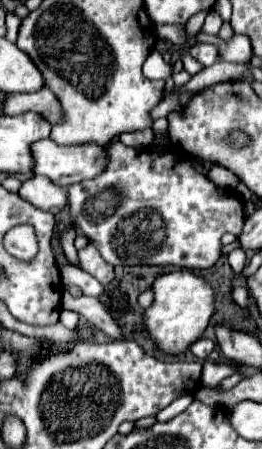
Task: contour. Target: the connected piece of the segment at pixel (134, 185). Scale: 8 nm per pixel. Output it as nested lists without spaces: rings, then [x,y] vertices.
[[[111,141],[109,145],[105,145],[107,159],[109,159],[105,171],[99,173],[97,177],[93,177],[93,179],[75,183],[75,185],[71,185],[67,189],[67,193],[69,193],[69,207],[71,207],[71,219],[73,219],[77,235],[85,235],[99,249],[99,253],[103,255],[103,259],[109,265],[161,265],[161,267],[163,265],[173,265],[173,267],[183,267],[183,269],[209,269],[209,267],[213,267],[217,263],[217,259],[221,257],[221,235],[223,233],[235,233],[235,235],[241,233],[243,201],[239,201],[237,193],[233,195],[231,191],[217,187],[213,181],[207,179],[207,175],[199,173],[193,167],[193,161],[189,157],[179,157],[177,153],[173,153],[169,149],[167,151],[157,151],[157,149],[145,151],[145,149],[153,149],[153,147],[135,149],[135,147],[123,145],[121,141]]]

